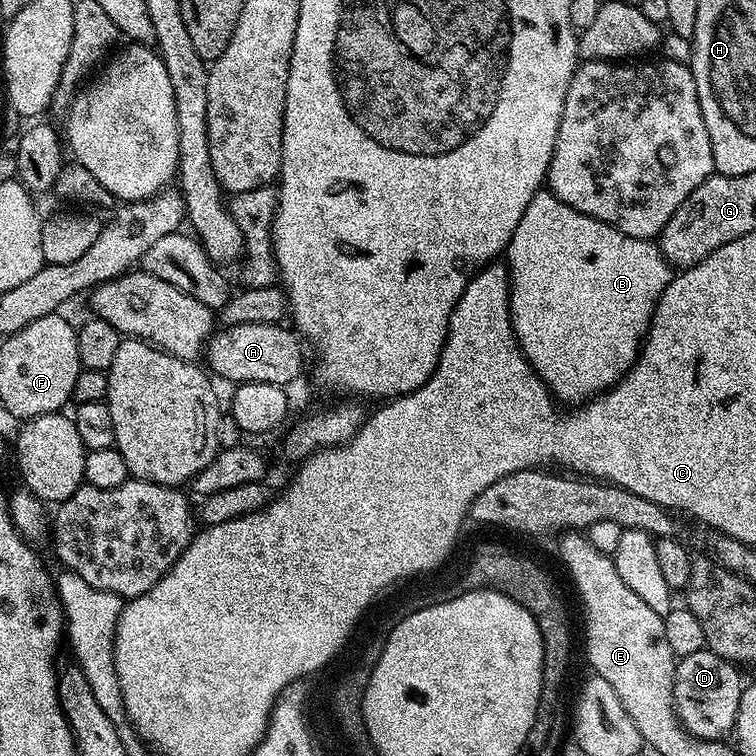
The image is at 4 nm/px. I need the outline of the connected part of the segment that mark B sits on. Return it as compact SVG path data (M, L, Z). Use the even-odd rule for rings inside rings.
M541 190L534 194L534 198L530 198L530 206L526 206L526 214L522 214L522 218L518 222L518 230L514 230L514 238L510 238L510 242L508 243L508 247L506 249L506 257L508 256L508 260L506 259L506 267L508 269L508 281L512 283L510 286L510 318L512 319L512 325L514 326L514 334L518 338L518 342L520 343L520 348L524 352L525 358L531 362L533 370L538 374L538 378L542 378L542 382L548 385L553 397L561 405L564 406L580 406L585 402L592 399L594 396L601 395L608 391L608 389L613 388L618 381L623 378L631 369L632 363L640 358L640 349L644 342L644 337L648 334L648 328L652 325L652 315L654 314L654 310L656 309L656 303L658 302L658 298L662 294L662 290L666 290L666 286L672 280L674 275L674 269L671 264L669 264L668 259L660 253L659 243L653 242L651 240L639 240L638 238L630 238L626 234L622 234L617 230L614 226L610 226L606 222L602 222L598 218L590 218L586 214L582 214L578 210L574 210L570 206L566 206L566 202L562 202L558 199L558 197L553 194L553 192L547 190Z

